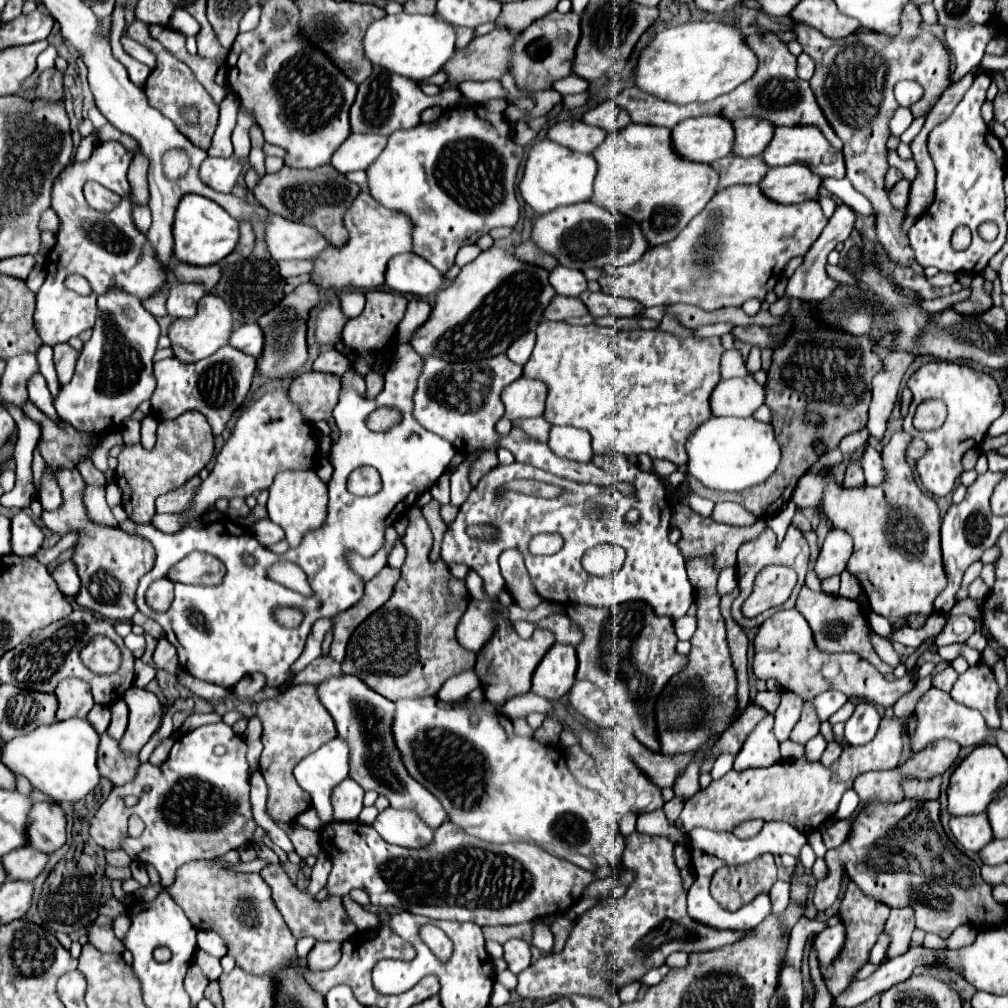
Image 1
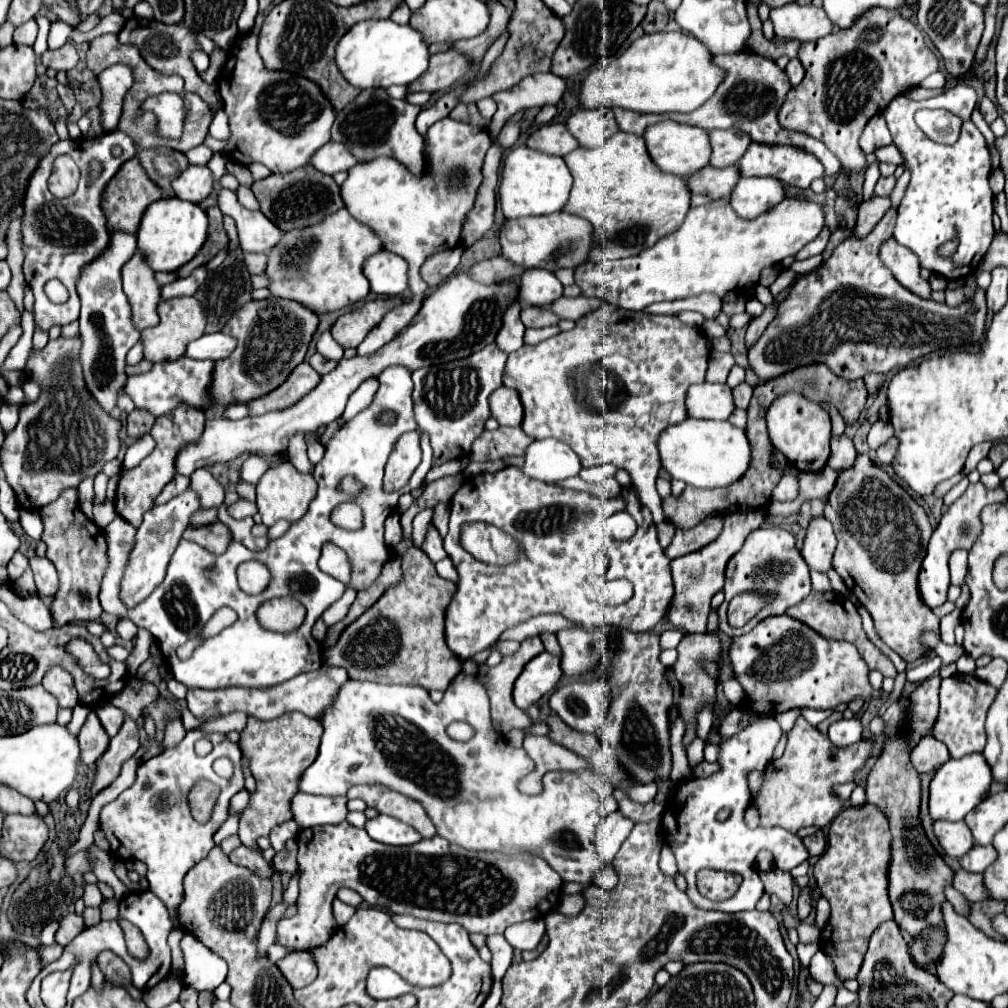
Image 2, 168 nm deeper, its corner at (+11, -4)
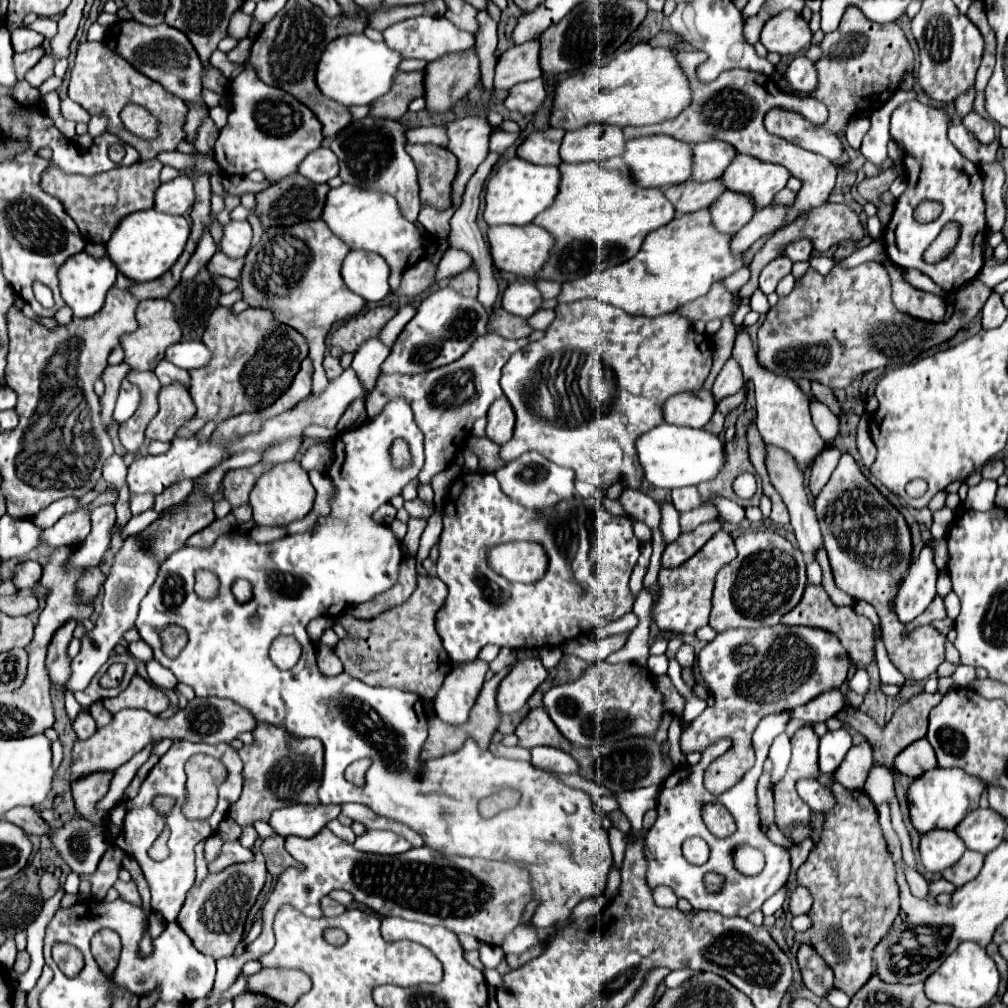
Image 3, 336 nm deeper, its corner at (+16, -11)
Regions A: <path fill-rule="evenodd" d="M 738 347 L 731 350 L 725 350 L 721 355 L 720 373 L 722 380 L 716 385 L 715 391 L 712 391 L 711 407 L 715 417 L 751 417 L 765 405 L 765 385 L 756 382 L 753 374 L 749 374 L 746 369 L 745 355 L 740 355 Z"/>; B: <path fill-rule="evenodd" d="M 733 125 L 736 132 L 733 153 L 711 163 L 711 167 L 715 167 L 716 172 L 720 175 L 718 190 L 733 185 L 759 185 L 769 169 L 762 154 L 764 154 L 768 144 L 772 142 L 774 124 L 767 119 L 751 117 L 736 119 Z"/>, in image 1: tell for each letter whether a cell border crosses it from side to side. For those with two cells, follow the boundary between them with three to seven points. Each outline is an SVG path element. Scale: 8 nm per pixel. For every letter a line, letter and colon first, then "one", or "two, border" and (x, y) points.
A: two, border (749, 374), (735, 377), (722, 380)
B: two, border (733, 152), (746, 157), (761, 155)

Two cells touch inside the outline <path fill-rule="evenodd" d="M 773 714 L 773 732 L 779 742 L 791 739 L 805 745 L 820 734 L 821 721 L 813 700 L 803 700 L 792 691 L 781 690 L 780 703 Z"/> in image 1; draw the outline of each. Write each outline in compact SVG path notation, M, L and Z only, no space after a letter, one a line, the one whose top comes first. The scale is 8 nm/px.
M781 690L779 706L774 714L773 732L776 739L782 742L789 739L791 731L800 720L803 699L792 691Z
M803 700L800 720L796 723L794 730L791 731L789 739L800 745L805 745L810 739L820 734L820 724L821 721L817 716L813 700Z

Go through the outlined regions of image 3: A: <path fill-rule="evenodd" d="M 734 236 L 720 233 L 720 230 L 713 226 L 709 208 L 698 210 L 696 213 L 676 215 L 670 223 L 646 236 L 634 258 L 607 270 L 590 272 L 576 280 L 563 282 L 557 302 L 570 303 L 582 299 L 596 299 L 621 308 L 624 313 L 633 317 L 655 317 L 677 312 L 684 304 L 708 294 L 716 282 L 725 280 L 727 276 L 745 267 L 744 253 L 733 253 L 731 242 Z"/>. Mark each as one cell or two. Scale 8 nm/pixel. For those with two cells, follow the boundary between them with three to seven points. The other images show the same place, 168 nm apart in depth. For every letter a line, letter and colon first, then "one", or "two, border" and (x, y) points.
A: one

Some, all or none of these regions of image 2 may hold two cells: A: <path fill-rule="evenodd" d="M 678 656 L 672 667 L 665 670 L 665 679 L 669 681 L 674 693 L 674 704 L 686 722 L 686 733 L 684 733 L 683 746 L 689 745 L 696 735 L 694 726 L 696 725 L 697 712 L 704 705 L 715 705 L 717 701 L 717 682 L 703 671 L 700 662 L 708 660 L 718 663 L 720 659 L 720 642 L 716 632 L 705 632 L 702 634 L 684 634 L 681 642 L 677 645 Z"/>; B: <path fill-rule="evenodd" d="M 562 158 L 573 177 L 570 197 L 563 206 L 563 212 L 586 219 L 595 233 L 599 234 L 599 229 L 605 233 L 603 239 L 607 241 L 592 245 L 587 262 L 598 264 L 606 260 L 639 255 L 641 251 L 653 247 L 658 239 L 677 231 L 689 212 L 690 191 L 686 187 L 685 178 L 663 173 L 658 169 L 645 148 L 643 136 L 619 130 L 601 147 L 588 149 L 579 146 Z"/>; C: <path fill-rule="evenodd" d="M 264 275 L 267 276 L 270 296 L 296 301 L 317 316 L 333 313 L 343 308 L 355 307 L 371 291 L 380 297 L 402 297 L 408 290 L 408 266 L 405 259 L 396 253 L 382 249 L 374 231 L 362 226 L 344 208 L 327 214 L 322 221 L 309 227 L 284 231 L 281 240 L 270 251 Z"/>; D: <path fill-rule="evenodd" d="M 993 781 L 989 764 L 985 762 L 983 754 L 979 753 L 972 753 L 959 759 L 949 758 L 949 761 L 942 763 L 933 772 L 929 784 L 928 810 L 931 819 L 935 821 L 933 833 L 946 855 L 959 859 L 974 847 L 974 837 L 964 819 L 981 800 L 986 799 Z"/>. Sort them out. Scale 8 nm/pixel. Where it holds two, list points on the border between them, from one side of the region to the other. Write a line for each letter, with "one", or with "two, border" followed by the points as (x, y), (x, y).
A: one
B: one
C: two, border (381, 248), (373, 252), (362, 263), (362, 274), (368, 282), (370, 290)
D: two, border (963, 820), (940, 819), (935, 821)

